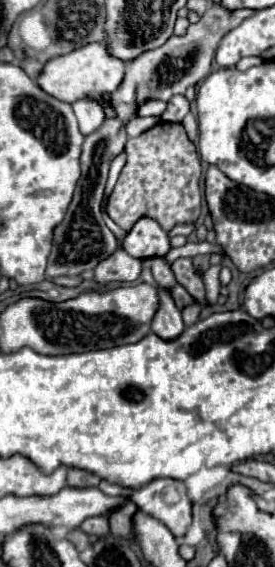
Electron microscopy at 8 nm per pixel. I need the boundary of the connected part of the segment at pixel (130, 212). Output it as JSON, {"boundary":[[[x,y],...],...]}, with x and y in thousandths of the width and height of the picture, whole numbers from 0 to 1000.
{"boundary":[[[582,213],[531,235],[465,245],[458,252],[458,291],[429,312],[429,323],[393,351],[393,379],[451,404],[465,407],[509,383],[553,383],[560,390],[582,393],[596,407],[618,407],[633,397],[669,397],[669,393],[713,393],[727,383],[727,277],[713,270],[705,252],[684,249],[684,238],[655,217],[596,217]]]}

